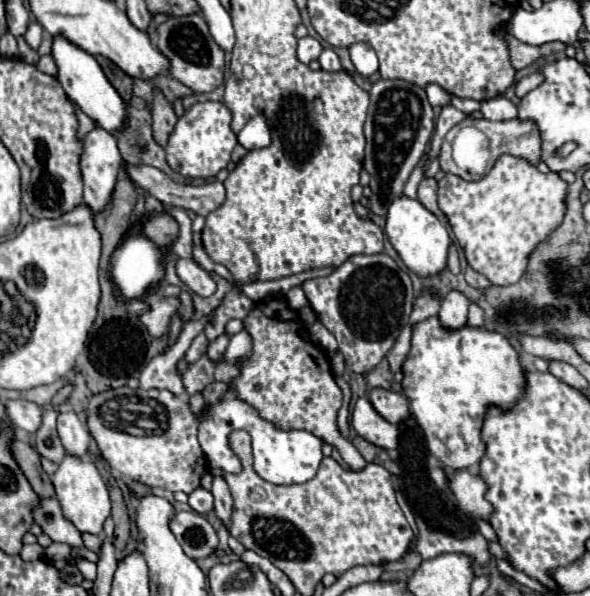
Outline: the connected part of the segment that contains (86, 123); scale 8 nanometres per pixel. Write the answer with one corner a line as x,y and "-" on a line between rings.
75,104
75,110
77,110
77,118
79,118
77,138
83,139
85,134
87,134
87,132
89,132
89,130
95,126
95,122
93,122
93,120
91,120
91,118
89,118
89,116
87,116
87,114
85,114
85,112
83,112
83,110
81,110
77,104

